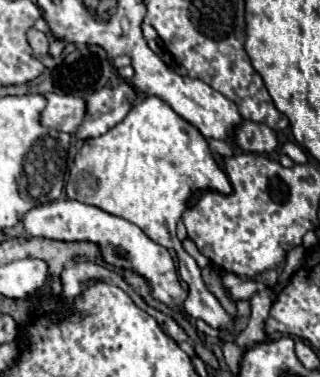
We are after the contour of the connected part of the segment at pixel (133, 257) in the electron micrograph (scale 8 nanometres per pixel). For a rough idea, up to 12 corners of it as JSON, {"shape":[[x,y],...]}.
{"shape":[[80,201],[34,207],[24,231],[98,243],[106,263],[146,277],[172,309],[186,291],[168,249]]}

